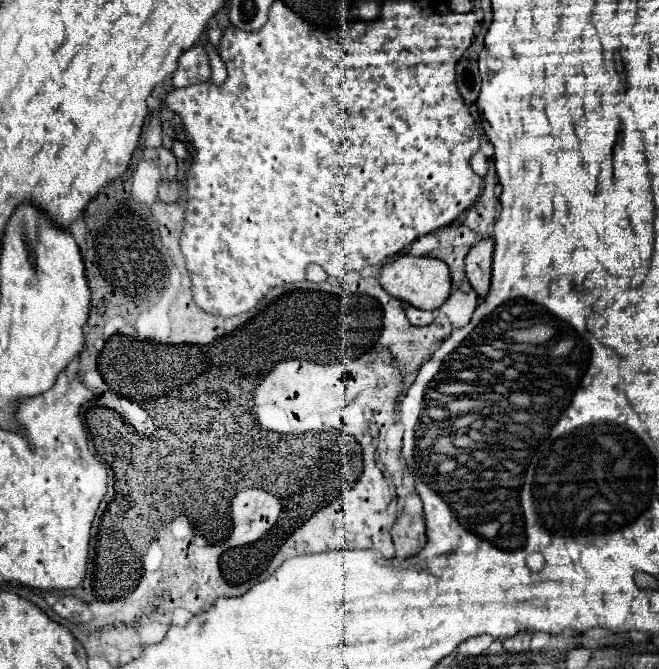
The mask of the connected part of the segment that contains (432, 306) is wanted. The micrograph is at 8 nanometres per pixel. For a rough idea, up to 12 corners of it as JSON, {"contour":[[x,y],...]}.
{"contour":[[397,255],[381,269],[393,297],[425,311],[451,291],[449,267]]}

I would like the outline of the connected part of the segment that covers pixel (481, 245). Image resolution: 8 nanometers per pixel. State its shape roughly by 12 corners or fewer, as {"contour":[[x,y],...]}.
{"contour":[[493,239],[477,241],[465,257],[479,297],[489,293]]}

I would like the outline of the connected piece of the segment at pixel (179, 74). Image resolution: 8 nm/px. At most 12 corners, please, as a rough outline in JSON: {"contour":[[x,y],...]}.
{"contour":[[195,45],[179,57],[171,85],[179,89],[211,77],[207,53]]}

